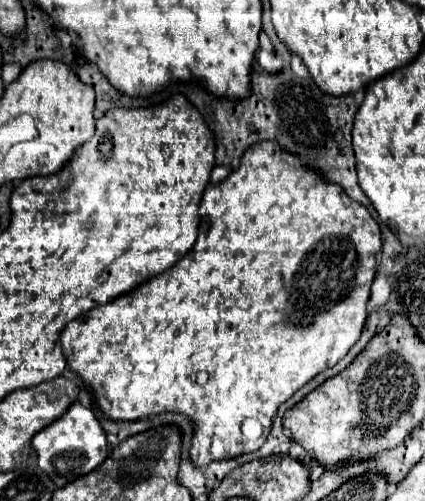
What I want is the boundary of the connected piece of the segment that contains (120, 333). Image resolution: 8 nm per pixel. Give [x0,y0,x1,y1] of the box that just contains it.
[60,141,382,467]

